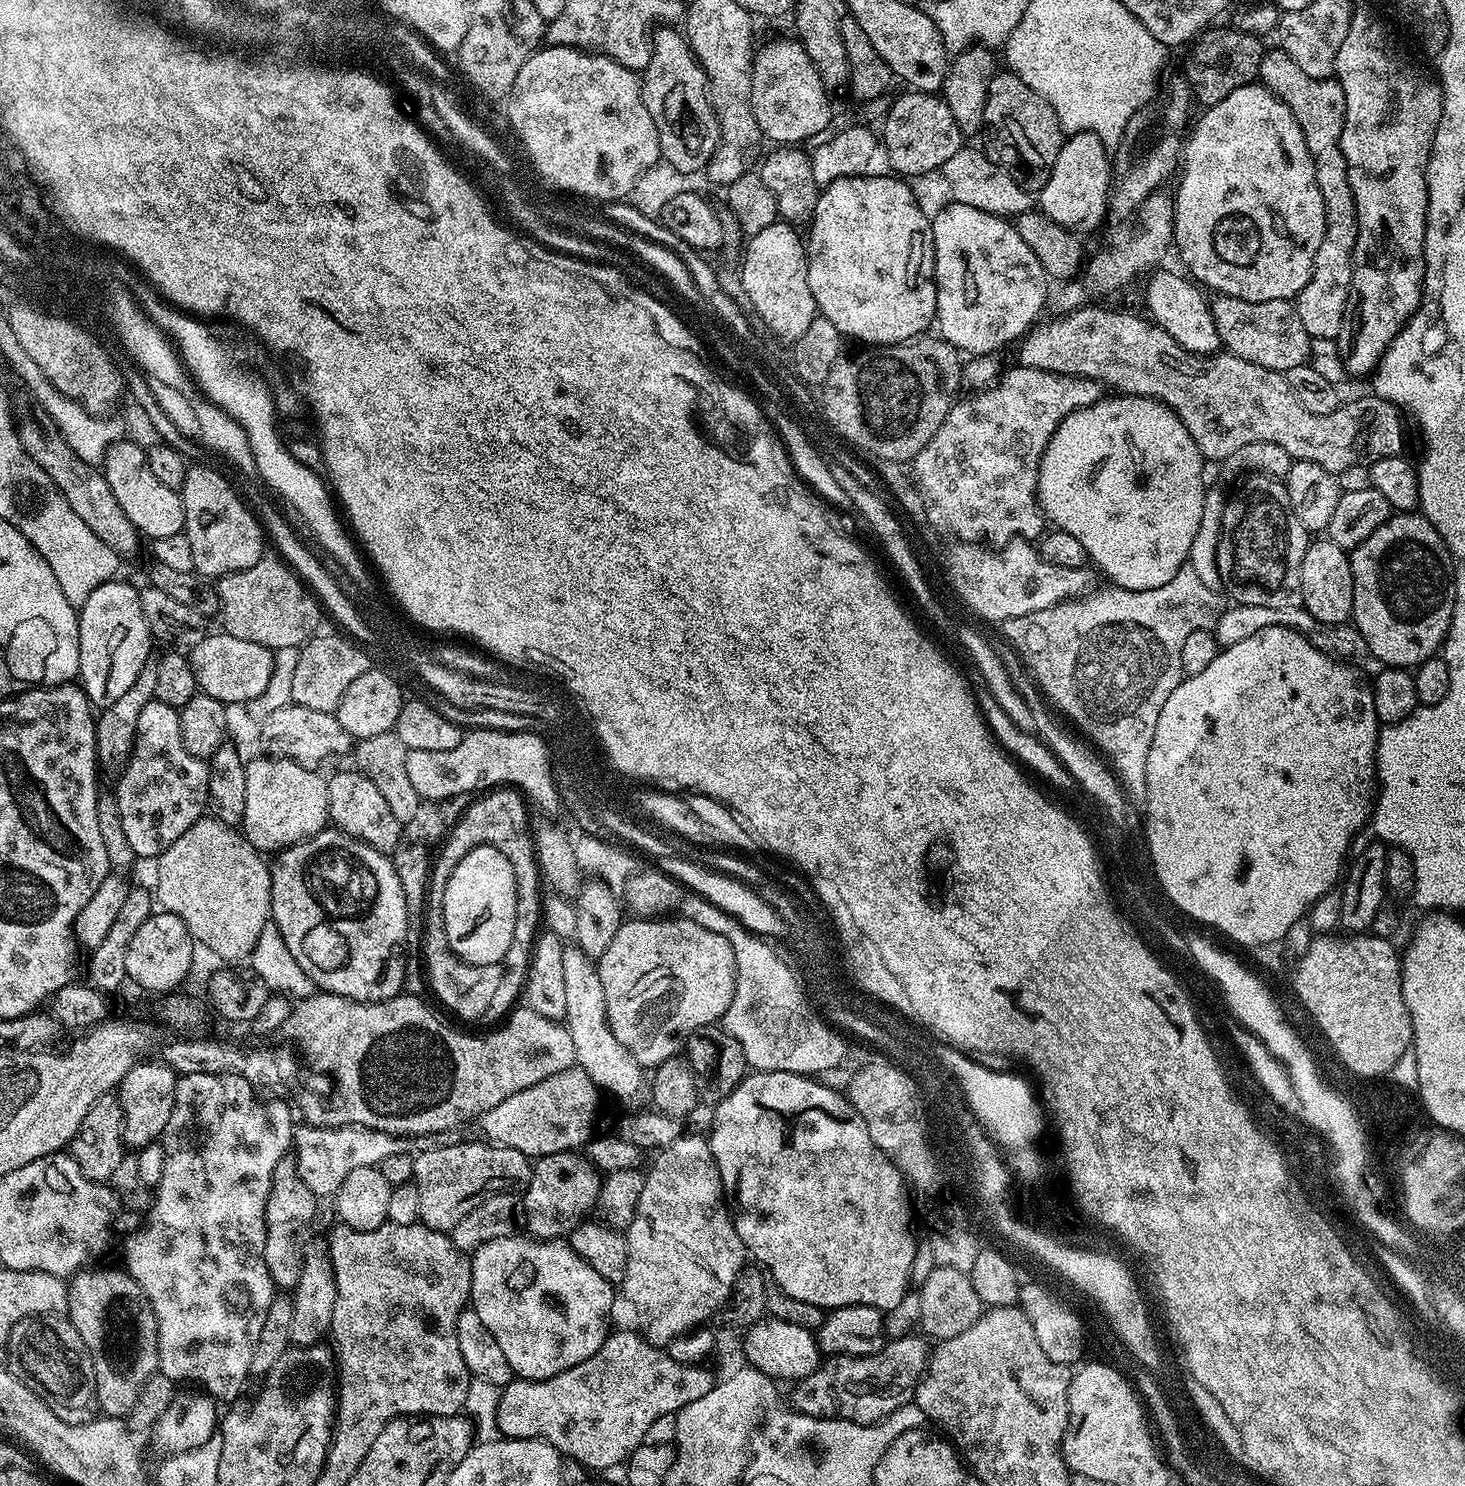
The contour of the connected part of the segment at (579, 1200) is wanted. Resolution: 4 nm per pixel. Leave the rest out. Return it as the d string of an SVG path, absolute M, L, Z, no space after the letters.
M571 1151L552 1153L533 1163L528 1189L524 1192L522 1224L525 1229L536 1228L535 1239L559 1240L567 1237L575 1230L577 1221L585 1215L583 1212L600 1199L601 1181L584 1180L584 1168L576 1164L576 1156Z

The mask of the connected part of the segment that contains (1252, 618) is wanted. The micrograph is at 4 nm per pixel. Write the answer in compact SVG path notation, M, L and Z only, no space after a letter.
M1233 603L1225 607L1216 619L1214 635L1220 648L1234 646L1234 642L1243 642L1258 634L1258 630L1266 630L1266 626L1282 626L1283 628L1294 628L1301 632L1312 645L1318 650L1327 652L1333 658L1348 658L1352 656L1351 663L1357 669L1365 668L1369 674L1375 673L1378 668L1376 655L1366 646L1362 634L1357 630L1355 623L1346 624L1323 624L1311 616L1303 606L1286 606L1285 608L1271 608L1270 606L1246 606L1245 604Z

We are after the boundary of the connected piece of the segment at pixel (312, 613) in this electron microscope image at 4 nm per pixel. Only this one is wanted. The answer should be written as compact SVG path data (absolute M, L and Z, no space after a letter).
M262 558L257 564L250 566L246 570L242 570L241 572L231 572L230 574L219 577L219 579L215 581L214 587L216 589L216 599L220 601L220 611L218 616L219 619L224 619L224 624L222 624L223 631L229 632L234 638L246 638L246 642L258 642L262 646L266 646L273 650L279 650L279 648L293 648L293 650L296 650L307 644L313 636L321 631L320 612L322 614L322 605L317 597L306 587L304 580L302 580L283 559L268 559L269 558Z

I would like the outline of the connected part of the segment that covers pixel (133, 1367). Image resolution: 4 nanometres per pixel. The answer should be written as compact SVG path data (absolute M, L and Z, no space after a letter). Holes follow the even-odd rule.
M100 1268L97 1272L93 1270L81 1270L71 1277L68 1290L68 1307L66 1309L67 1319L78 1330L82 1338L85 1350L92 1358L92 1371L96 1374L96 1394L99 1407L104 1416L121 1415L120 1408L128 1408L135 1398L140 1383L148 1379L158 1368L158 1330L156 1329L156 1315L152 1313L152 1307L144 1297L144 1292L129 1276L127 1271L111 1272L108 1268ZM128 1372L128 1384L120 1380Z

